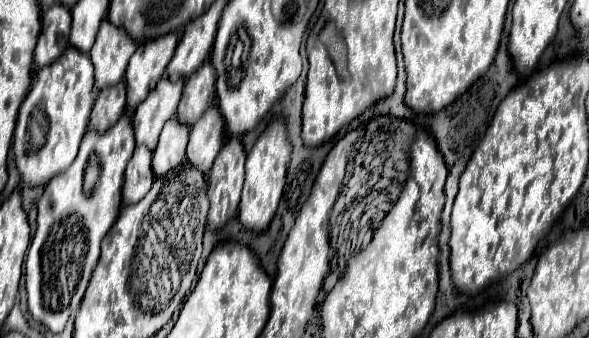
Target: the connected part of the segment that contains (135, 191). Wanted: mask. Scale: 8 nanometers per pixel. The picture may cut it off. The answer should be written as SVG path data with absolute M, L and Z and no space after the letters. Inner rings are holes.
M136 147L134 157L130 159L130 165L126 165L126 179L122 189L122 203L134 203L140 201L154 183L154 171L152 171L152 151L146 147Z

